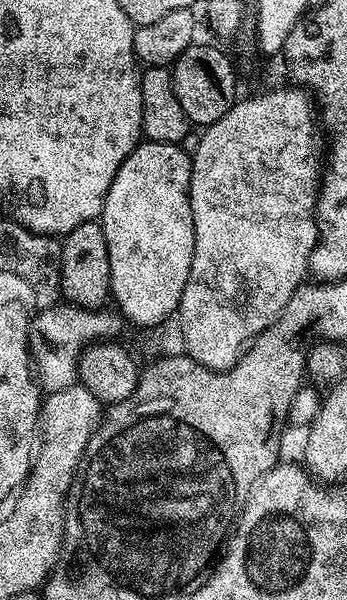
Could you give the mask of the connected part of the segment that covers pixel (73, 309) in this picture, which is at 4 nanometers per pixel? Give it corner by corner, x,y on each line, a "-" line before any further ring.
54,304
38,309
29,323
29,357
48,392
59,392
74,385
79,378
81,355
90,346
118,337
123,318
109,308
88,310
68,304

